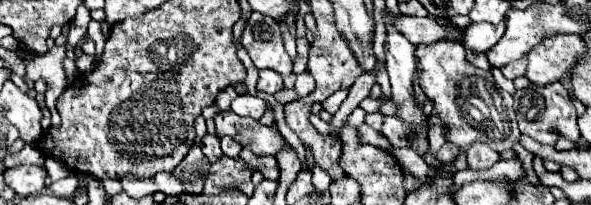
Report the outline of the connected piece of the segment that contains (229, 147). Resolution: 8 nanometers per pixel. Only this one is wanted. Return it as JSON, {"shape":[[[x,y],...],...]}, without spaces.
{"shape":[[[222,137],[220,141],[222,141],[222,151],[224,151],[224,155],[228,155],[228,157],[238,157],[238,155],[240,155],[240,151],[242,151],[242,145],[240,145],[240,143],[236,143],[236,141],[230,139],[230,137]]]}

